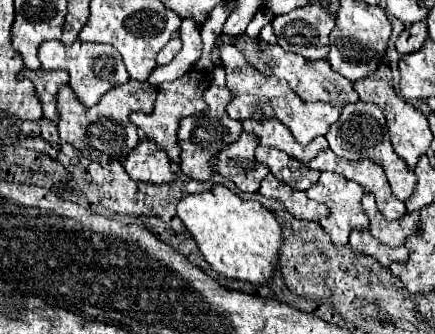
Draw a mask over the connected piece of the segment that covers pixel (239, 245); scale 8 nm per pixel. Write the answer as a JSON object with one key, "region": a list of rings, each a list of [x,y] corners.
{"region":[[[217,185],[211,191],[181,197],[177,215],[193,235],[205,261],[223,277],[263,285],[273,277],[273,261],[281,247],[281,227],[275,215],[257,201],[239,199],[227,187]]]}

